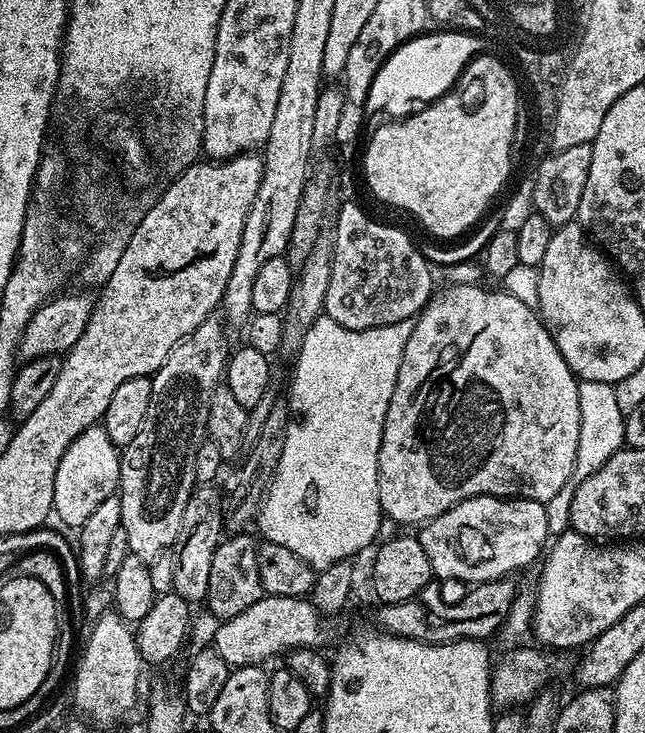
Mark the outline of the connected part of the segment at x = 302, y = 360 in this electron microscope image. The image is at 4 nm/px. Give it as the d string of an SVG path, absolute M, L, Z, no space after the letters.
M321 314L310 326L299 352L294 356L296 369L292 372L292 397L287 397L286 403L289 413L295 418L288 421L286 446L282 446L282 458L278 458L278 466L272 474L272 479L266 485L266 491L263 493L262 503L258 509L261 532L259 535L261 537L264 535L263 539L267 543L286 546L286 550L298 554L298 558L302 558L302 562L306 562L311 568L317 570L329 568L334 566L334 562L355 557L355 552L360 552L363 548L368 547L371 549L377 543L376 535L380 532L380 520L382 521L380 495L378 494L378 450L382 442L386 410L390 406L390 398L394 398L394 386L398 382L398 370L402 366L402 354L406 350L406 342L410 342L410 334L415 325L415 319L410 319L370 330L346 330L346 326L338 326L338 322L334 322L334 318Z

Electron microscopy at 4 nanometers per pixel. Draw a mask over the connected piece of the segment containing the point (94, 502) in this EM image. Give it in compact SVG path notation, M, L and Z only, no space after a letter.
M102 426L87 428L62 454L58 462L58 474L54 478L54 509L55 519L65 524L65 529L79 530L94 514L101 502L106 502L117 491L120 482L120 452L116 444L110 442L110 434Z

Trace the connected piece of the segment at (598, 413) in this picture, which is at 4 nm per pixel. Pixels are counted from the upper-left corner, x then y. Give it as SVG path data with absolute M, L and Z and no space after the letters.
M580 380L578 383L578 414L580 425L578 426L578 452L574 458L574 470L572 478L554 494L545 504L546 530L549 537L555 538L570 528L570 502L574 498L576 485L582 483L594 470L606 466L606 462L618 449L625 447L624 443L624 417L625 412L618 410L615 387L606 382L590 382Z

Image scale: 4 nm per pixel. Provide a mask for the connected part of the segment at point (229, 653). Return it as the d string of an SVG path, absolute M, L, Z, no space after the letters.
M264 595L249 609L223 621L212 641L212 646L229 665L244 667L261 665L278 654L287 653L294 648L324 648L336 636L333 621L325 620L311 601L298 596Z

